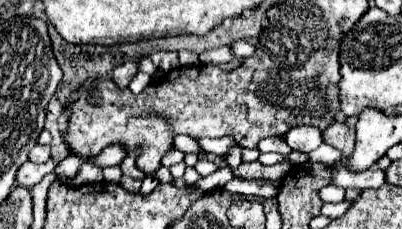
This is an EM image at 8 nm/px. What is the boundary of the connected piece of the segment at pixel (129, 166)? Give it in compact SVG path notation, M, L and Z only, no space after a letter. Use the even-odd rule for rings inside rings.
M134 150L134 152L131 152L129 154L129 156L127 156L122 164L121 164L121 170L123 175L127 175L130 176L132 178L135 179L140 179L143 180L146 175L144 174L144 172L142 172L141 170L139 170L136 167L136 158L141 154L141 150Z

